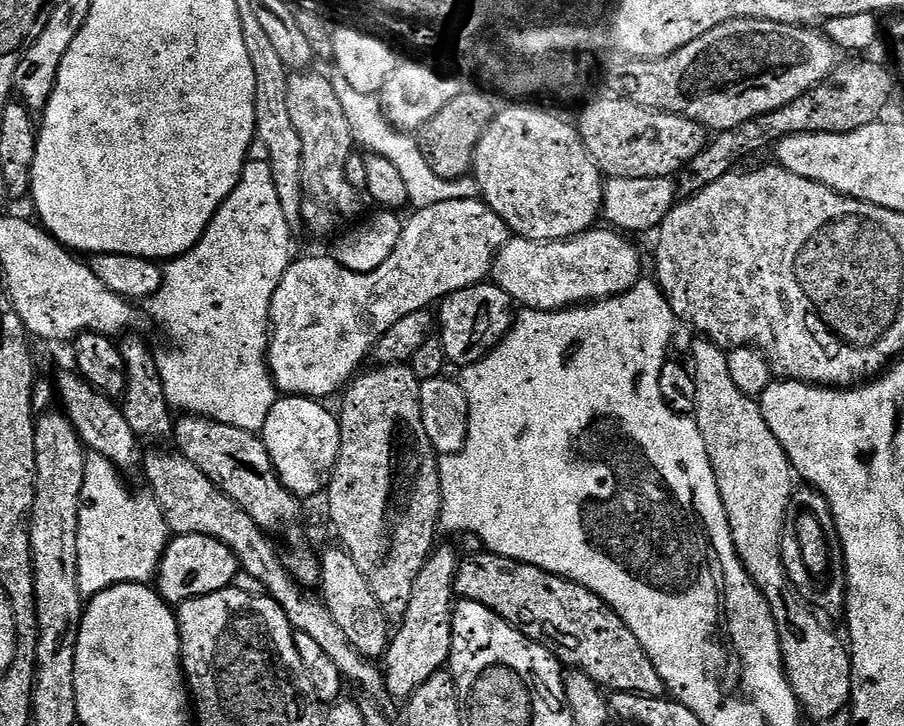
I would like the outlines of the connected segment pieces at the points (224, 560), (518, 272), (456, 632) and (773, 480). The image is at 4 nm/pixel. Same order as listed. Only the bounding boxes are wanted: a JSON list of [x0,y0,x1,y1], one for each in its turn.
[[158,534,242,606],[491,230,641,312],[448,600,524,693],[694,396,798,566]]

